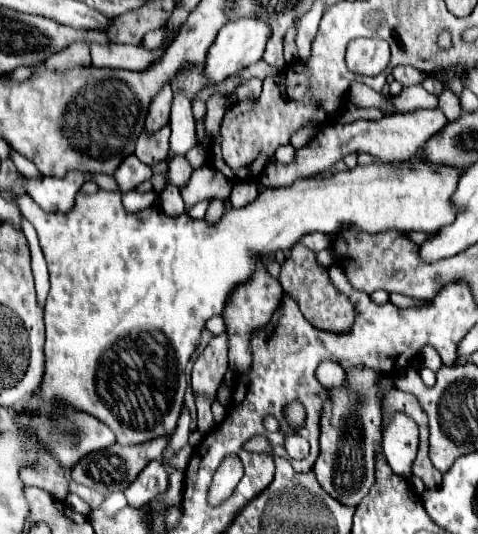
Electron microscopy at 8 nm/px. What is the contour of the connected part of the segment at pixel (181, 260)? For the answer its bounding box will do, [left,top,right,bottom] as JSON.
[17,161,461,445]

